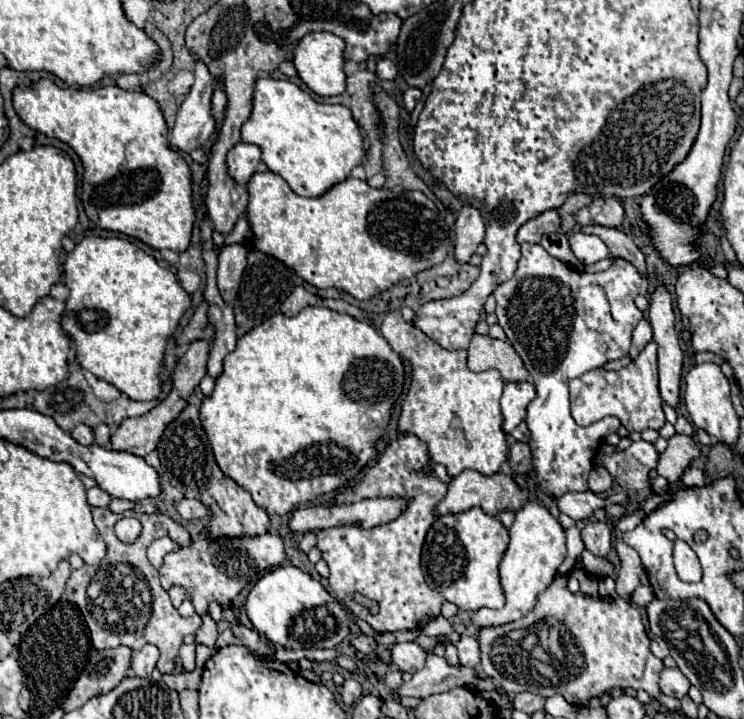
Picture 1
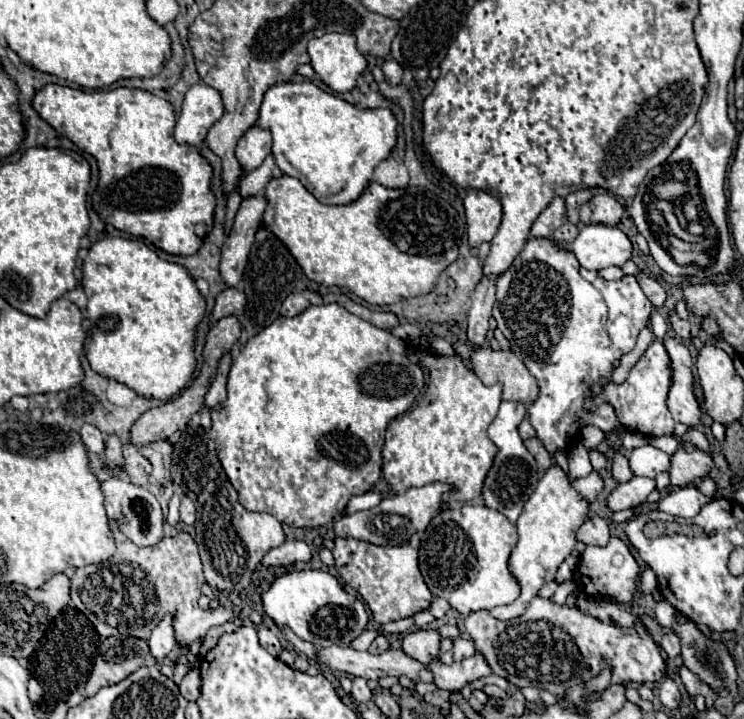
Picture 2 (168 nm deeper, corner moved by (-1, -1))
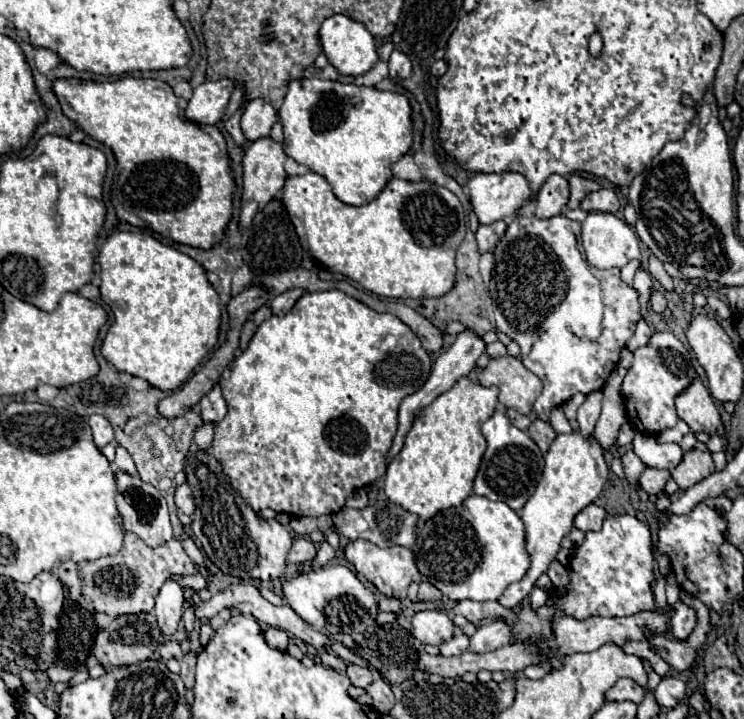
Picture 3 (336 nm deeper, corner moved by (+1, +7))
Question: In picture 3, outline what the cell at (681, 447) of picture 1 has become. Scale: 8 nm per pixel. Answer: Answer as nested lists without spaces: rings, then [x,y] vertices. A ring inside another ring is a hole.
[[[692,449],[692,451],[686,451],[680,465],[672,469],[672,479],[678,483],[680,489],[688,489],[696,485],[698,481],[702,481],[704,477],[712,475],[714,471],[716,467],[714,467],[710,451]]]

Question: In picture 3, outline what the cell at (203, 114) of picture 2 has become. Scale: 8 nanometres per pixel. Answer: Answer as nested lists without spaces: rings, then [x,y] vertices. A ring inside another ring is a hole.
[[[230,79],[204,81],[194,89],[192,99],[186,105],[184,117],[198,125],[214,125],[226,111],[234,83]]]

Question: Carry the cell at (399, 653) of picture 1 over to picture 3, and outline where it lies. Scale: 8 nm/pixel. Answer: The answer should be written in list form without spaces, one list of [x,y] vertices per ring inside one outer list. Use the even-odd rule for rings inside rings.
[[[422,611],[412,617],[410,633],[422,645],[442,645],[452,639],[454,623],[444,611]]]

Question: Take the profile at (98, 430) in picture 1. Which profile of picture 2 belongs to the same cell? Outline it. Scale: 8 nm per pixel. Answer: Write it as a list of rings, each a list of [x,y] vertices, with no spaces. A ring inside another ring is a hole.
[[[110,435],[110,437],[106,437],[106,459],[108,459],[108,463],[110,463],[110,467],[114,469],[114,467],[120,467],[120,469],[124,469],[124,455],[122,455],[122,443],[118,441],[118,437],[114,437],[114,435]]]

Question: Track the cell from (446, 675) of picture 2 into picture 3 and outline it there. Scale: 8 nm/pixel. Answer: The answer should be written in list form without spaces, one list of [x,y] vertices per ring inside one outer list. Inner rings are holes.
[[[488,621],[486,625],[480,625],[476,633],[470,637],[468,651],[472,653],[488,653],[492,649],[500,649],[508,645],[510,641],[510,629],[502,621]]]

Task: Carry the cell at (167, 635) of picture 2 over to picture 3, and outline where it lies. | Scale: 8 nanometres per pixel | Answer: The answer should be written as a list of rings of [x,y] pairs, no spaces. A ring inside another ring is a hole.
[[[166,581],[164,587],[160,589],[160,595],[156,599],[156,609],[154,609],[160,631],[164,635],[170,637],[176,633],[182,617],[182,607],[184,607],[182,587],[176,581]]]

